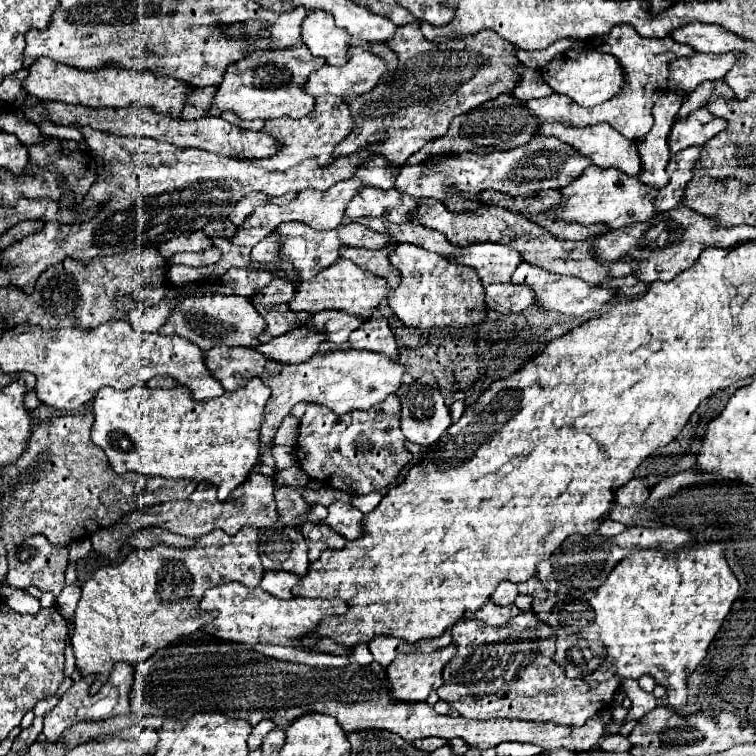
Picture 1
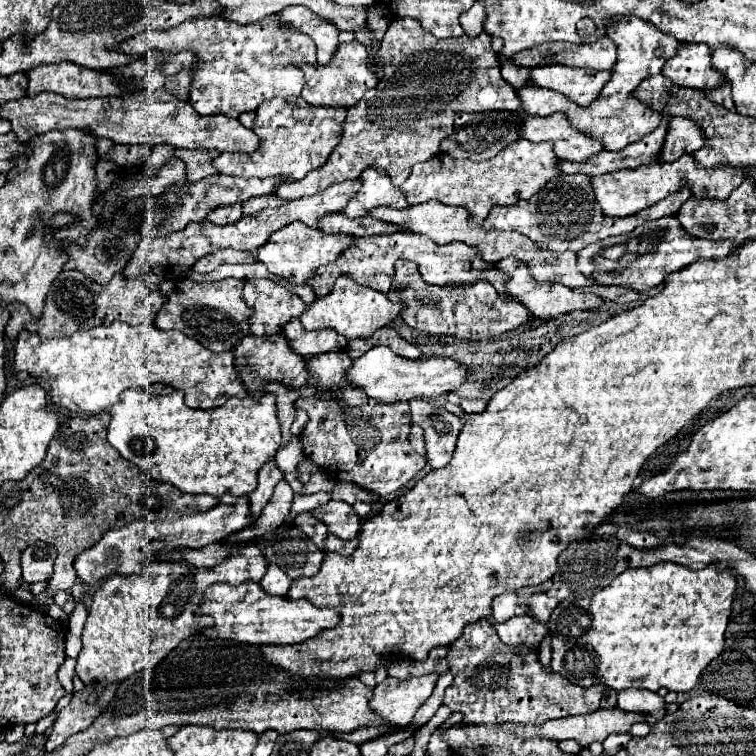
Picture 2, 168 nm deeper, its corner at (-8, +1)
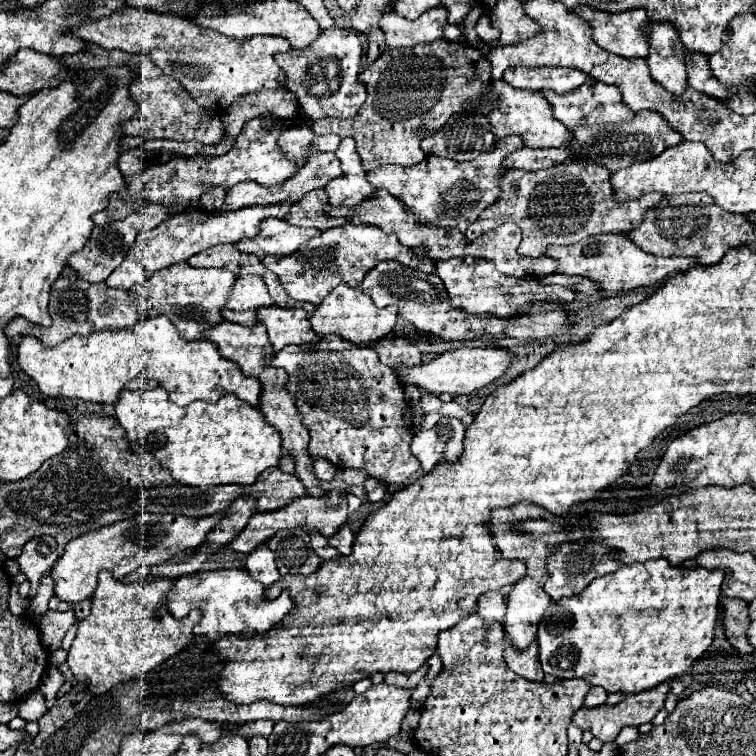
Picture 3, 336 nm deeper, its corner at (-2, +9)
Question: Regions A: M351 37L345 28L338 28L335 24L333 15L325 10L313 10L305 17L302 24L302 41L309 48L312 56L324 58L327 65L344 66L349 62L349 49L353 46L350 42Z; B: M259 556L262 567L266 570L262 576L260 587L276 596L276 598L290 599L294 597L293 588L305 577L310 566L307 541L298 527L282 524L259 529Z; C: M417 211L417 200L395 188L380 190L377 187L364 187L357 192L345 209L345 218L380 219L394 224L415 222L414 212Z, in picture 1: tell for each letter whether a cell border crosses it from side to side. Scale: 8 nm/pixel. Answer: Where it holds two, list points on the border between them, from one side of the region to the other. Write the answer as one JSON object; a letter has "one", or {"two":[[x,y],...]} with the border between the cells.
{"A":"one","B":{"two":[[266,571],[284,569],[293,571],[300,577]]},"C":"one"}

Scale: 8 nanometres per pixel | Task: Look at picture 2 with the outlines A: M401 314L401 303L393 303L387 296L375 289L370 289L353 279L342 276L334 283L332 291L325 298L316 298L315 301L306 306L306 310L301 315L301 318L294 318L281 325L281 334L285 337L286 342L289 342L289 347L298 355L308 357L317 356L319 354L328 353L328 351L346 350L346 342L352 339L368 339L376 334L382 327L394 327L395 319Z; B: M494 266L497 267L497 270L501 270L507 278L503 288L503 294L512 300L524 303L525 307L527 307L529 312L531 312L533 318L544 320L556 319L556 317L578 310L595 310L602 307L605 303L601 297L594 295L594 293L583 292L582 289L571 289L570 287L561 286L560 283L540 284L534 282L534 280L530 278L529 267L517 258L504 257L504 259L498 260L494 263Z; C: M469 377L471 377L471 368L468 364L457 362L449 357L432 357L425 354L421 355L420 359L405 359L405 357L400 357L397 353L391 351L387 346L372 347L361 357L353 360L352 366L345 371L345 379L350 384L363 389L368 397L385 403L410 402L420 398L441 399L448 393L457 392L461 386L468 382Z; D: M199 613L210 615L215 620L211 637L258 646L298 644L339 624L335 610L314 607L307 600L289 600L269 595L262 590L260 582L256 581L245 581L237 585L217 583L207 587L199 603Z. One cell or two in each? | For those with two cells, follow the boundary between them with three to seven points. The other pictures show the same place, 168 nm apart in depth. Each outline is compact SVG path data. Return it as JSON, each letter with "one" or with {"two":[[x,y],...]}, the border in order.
{"A":{"two":[[300,318],[301,324],[307,330],[334,329],[347,340]]},"B":"one","C":"one","D":"one"}

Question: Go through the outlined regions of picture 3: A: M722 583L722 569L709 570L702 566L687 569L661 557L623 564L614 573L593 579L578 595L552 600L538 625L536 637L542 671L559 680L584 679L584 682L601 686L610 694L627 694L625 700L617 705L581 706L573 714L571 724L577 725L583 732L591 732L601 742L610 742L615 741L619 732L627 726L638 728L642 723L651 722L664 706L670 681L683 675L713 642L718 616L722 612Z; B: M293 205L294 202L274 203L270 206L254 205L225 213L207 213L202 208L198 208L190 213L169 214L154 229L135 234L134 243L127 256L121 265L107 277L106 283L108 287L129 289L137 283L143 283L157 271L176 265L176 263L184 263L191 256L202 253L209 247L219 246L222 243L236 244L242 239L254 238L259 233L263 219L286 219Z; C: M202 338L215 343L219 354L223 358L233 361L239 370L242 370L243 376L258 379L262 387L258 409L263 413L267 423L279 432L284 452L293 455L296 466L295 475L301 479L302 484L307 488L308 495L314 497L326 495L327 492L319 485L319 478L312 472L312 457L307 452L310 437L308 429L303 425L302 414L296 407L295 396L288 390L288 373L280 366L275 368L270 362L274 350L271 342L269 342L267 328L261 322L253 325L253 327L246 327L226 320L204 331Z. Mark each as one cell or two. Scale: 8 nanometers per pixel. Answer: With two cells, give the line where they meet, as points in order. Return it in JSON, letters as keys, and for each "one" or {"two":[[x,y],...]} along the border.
{"A":{"two":[[669,682],[659,683],[638,693],[627,694]]},"B":"one","C":"one"}

